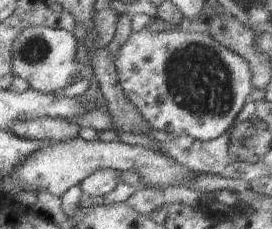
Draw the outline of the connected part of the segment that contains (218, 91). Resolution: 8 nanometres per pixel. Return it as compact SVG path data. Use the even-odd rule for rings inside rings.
M147 28L131 32L113 67L118 86L151 129L185 134L196 140L221 137L233 125L252 91L247 61L217 43L209 32L153 33Z

